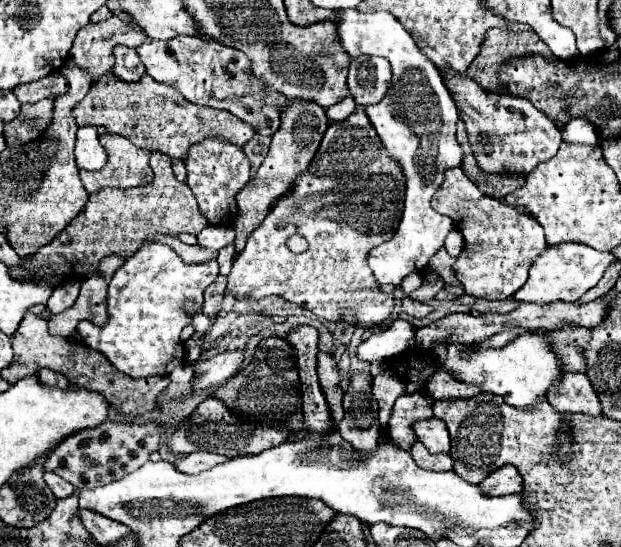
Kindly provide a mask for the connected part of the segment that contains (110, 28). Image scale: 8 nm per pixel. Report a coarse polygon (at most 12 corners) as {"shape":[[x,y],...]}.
{"shape":[[111,16],[87,24],[69,52],[97,82],[113,68],[113,44],[137,48],[147,32]]}

